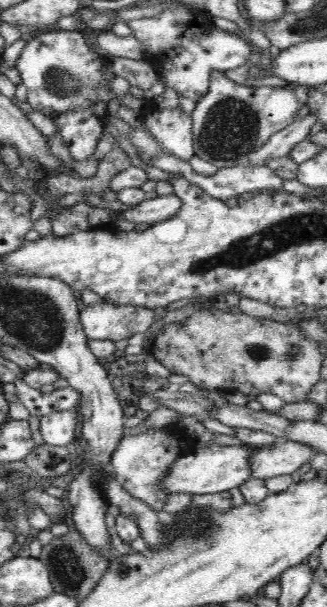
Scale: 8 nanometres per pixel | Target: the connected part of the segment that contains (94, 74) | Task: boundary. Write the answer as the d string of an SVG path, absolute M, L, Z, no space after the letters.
M44 30L39 36L27 41L16 68L22 83L27 87L28 103L34 111L39 111L52 119L63 141L73 156L73 160L89 160L93 156L98 140L105 133L109 100L115 93L109 89L101 74L101 66L110 68L105 57L99 59L99 51L86 45L82 33L78 31Z

